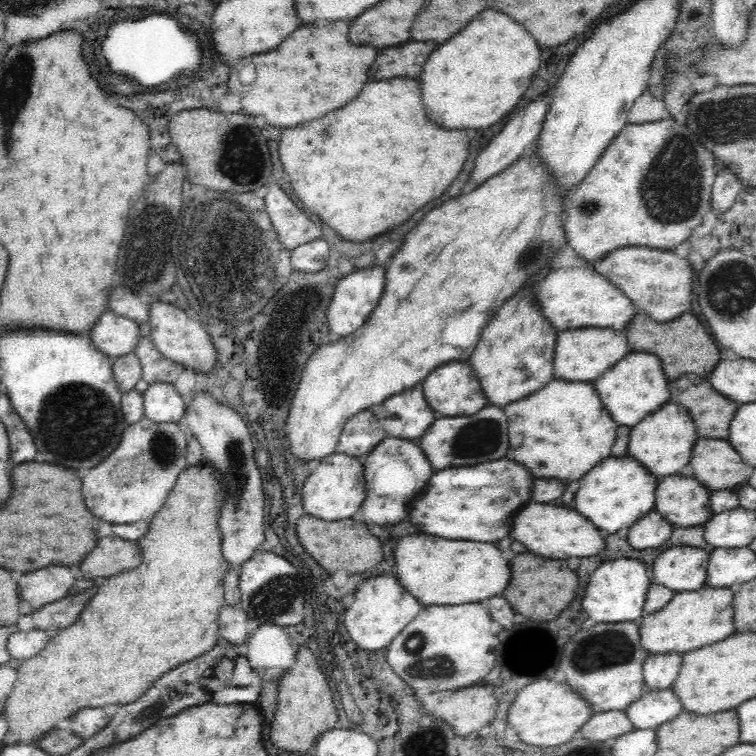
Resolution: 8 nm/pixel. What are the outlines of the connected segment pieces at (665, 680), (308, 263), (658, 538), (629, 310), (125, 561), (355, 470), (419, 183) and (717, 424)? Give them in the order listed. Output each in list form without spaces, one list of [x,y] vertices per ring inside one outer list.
[[[682,653],[648,655],[642,664],[642,678],[646,690],[670,689],[682,664]]]
[[[322,237],[291,250],[291,267],[300,272],[320,272],[328,259],[329,246]]]
[[[650,512],[630,528],[627,541],[636,550],[658,548],[670,538],[673,529],[673,524],[662,518],[658,512]]]
[[[566,268],[546,272],[536,282],[534,299],[542,307],[542,315],[552,323],[557,332],[579,328],[612,328],[614,331],[624,330],[634,314],[634,306],[614,284],[610,284],[604,276],[594,272],[594,268]]]
[[[116,535],[97,540],[86,558],[77,565],[78,576],[95,580],[110,578],[121,572],[136,568],[142,562],[142,551],[137,541],[126,541]]]
[[[334,453],[319,462],[318,467],[304,481],[301,501],[305,514],[320,520],[349,519],[360,510],[366,496],[363,459],[344,453]]]
[[[394,78],[394,80],[380,80],[380,82],[372,82],[372,84],[366,84],[362,88],[362,92],[350,100],[350,104],[334,110],[334,112],[328,112],[326,116],[318,118],[318,120],[312,120],[308,126],[306,124],[300,124],[296,128],[286,128],[282,132],[282,140],[280,140],[280,160],[282,160],[282,166],[286,170],[286,174],[290,176],[292,180],[292,188],[294,192],[298,194],[298,198],[304,202],[306,210],[310,210],[312,214],[316,214],[322,219],[332,230],[338,232],[338,236],[342,240],[348,240],[348,242],[366,242],[378,238],[378,234],[386,232],[388,228],[392,226],[400,226],[404,222],[410,220],[410,216],[420,210],[426,202],[434,200],[436,196],[440,196],[450,184],[452,180],[458,176],[458,172],[462,170],[464,166],[464,160],[468,156],[468,136],[466,136],[466,130],[444,130],[444,128],[434,128],[430,124],[430,120],[426,118],[426,112],[424,112],[424,106],[420,102],[420,84],[418,84],[417,78]]]
[[[686,374],[668,386],[669,401],[686,408],[694,418],[698,436],[727,440],[728,426],[739,407],[714,390],[700,375]]]

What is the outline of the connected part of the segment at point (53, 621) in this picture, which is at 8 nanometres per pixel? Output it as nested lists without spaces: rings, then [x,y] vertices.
[[[93,589],[77,595],[66,595],[50,604],[34,610],[28,616],[32,619],[33,628],[46,631],[52,638],[62,629],[74,624],[80,617],[82,608],[88,604],[93,596]]]

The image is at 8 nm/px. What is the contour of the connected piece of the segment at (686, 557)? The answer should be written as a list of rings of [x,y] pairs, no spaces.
[[[676,547],[662,552],[653,564],[653,582],[676,593],[694,592],[706,585],[709,551]]]

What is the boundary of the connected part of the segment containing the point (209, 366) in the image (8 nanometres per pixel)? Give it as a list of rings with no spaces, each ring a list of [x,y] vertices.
[[[165,301],[150,302],[150,324],[151,337],[153,344],[158,352],[166,359],[181,365],[183,368],[192,369],[198,373],[212,373],[217,364],[217,351],[206,328],[196,319],[190,318],[184,310],[178,308],[180,305]]]

